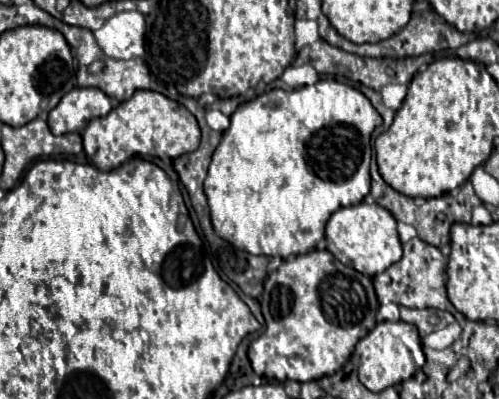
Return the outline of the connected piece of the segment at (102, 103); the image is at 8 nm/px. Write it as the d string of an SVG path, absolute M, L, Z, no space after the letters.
M75 87L49 113L53 135L83 131L95 117L105 117L113 109L111 99L97 87Z

